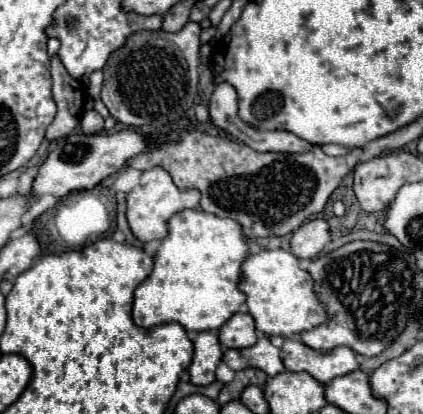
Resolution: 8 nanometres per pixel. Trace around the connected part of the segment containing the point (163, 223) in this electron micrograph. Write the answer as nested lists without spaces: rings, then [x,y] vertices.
[[[153,167],[141,175],[139,185],[127,195],[127,221],[135,237],[143,243],[153,239],[165,239],[169,235],[169,227],[167,227],[169,219],[175,213],[181,213],[183,209],[199,207],[199,199],[201,193],[197,189],[179,189],[163,167]]]

